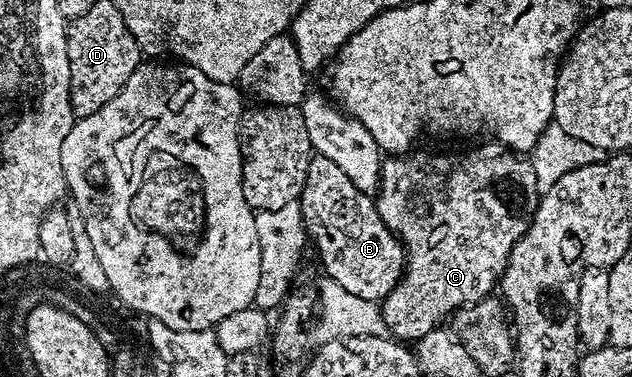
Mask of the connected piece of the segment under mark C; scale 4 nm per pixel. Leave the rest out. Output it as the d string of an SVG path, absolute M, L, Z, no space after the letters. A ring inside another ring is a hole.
M484 142L488 143L461 155L431 155L416 149L383 160L380 185L374 194L376 212L403 244L405 265L394 289L380 303L380 312L388 335L397 341L426 337L426 333L437 330L443 324L440 322L443 319L445 322L459 307L489 298L508 263L512 247L528 232L538 202L531 162L517 157L501 143Z

